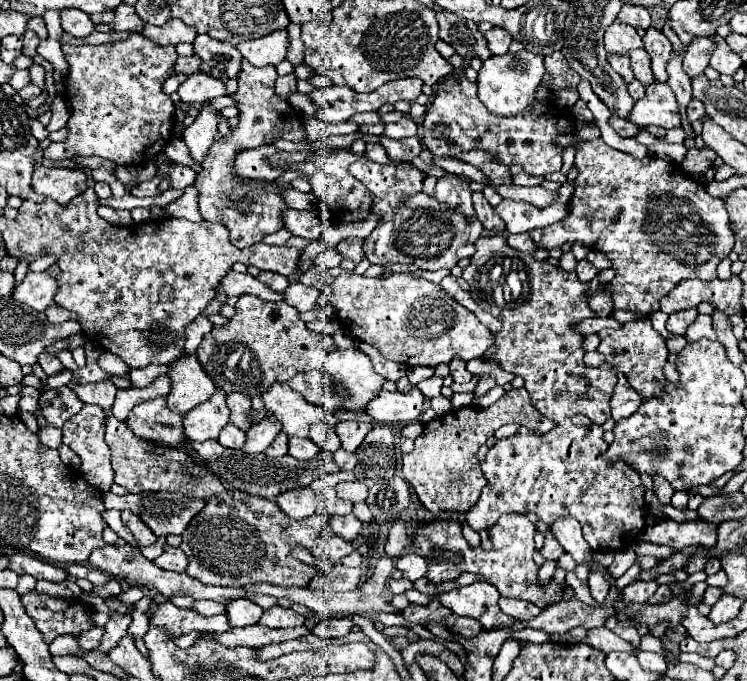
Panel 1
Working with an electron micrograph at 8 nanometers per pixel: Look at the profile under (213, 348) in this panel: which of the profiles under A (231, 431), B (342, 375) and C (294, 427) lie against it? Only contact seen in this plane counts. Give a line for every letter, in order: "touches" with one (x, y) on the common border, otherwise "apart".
A: apart
B: touches (311, 370)
C: touches (272, 384)

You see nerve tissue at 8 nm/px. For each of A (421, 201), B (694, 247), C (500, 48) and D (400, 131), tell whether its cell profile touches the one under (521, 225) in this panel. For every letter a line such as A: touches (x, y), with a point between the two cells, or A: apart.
A: apart
B: touches (554, 222)
C: apart
D: apart

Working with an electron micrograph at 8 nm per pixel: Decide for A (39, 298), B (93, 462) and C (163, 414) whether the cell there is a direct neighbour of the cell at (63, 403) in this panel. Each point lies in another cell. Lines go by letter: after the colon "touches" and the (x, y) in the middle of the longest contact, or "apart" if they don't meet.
A: apart
B: touches (72, 416)
C: apart

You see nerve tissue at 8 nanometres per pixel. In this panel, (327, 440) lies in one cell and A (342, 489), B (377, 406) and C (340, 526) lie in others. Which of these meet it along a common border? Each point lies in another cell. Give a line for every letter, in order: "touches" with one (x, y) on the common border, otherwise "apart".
A: apart
B: apart
C: apart

